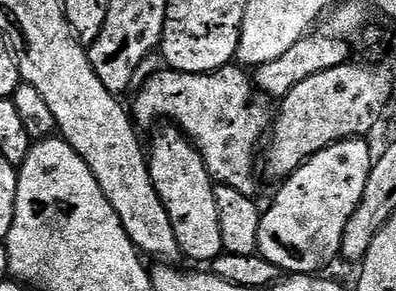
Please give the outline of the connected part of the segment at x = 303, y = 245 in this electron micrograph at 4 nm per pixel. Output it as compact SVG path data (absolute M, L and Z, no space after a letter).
M365 137L345 138L316 152L281 183L270 207L262 210L258 253L287 275L317 275L342 253L344 227L364 196L372 153Z

